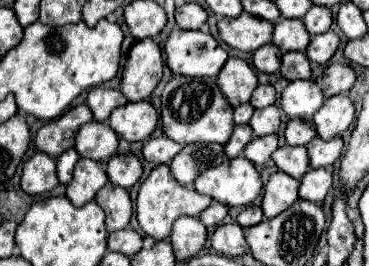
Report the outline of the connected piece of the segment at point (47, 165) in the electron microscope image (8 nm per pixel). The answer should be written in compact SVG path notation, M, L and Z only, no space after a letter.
M36 152L30 160L24 162L20 188L26 194L44 194L52 190L56 184L58 184L56 162L50 156Z

